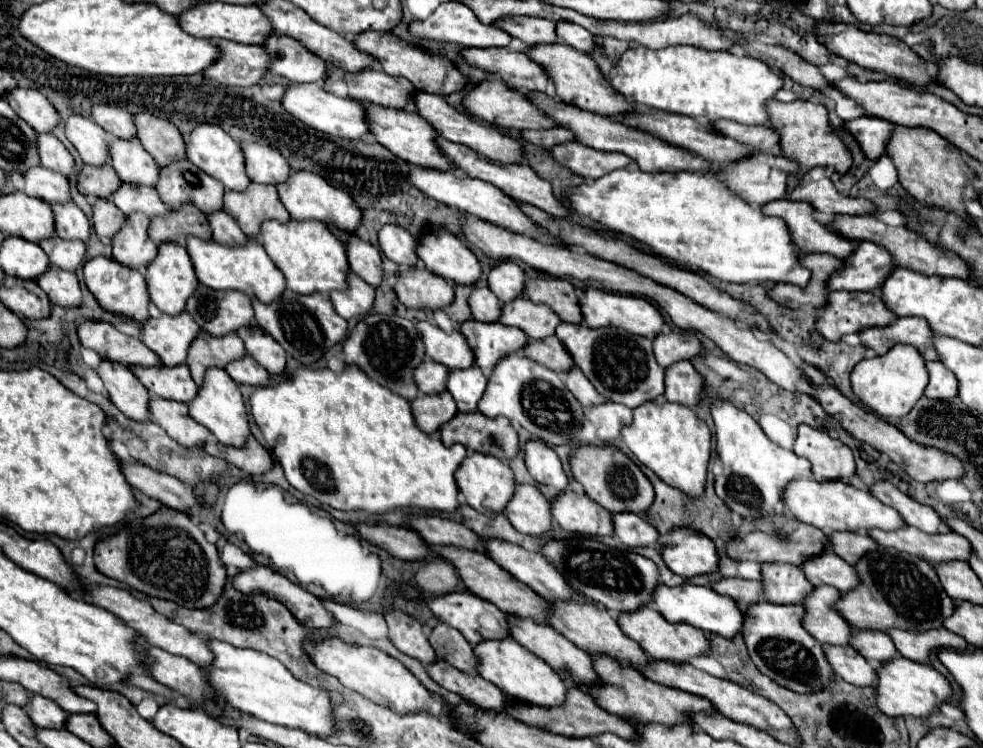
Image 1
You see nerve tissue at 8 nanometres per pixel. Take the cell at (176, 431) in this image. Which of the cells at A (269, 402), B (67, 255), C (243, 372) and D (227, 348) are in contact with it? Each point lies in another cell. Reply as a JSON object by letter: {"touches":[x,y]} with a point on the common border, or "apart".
{"A":"apart","B":"apart","C":"apart","D":"apart"}

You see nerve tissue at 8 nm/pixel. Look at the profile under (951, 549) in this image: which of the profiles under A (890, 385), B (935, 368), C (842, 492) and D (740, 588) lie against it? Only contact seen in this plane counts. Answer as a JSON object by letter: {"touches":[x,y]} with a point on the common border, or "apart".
{"A":"apart","B":"apart","C":{"touches":[885,530]},"D":"apart"}

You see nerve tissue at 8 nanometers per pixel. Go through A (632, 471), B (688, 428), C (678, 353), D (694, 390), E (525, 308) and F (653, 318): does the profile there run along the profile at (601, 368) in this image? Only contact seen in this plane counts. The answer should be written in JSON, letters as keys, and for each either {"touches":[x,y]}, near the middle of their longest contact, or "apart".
{"A":"apart","B":{"touches":[647,400]},"C":{"touches":[654,355]},"D":{"touches":[663,382]},"E":{"touches":[555,328]},"F":{"touches":[616,326]}}

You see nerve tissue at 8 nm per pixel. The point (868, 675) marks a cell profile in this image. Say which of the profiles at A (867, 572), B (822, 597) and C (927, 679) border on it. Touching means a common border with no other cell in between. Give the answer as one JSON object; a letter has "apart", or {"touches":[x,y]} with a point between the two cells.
{"A":"apart","B":{"touches":[835,645]},"C":{"touches":[875,674]}}

